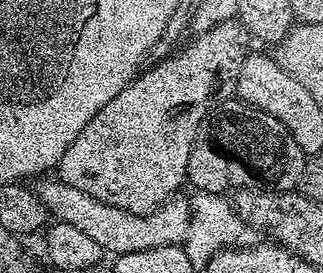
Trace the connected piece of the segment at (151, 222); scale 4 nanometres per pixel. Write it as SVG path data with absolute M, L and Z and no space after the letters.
M54 177L43 178L39 182L43 183L37 184L36 190L40 201L44 201L44 205L57 222L81 229L88 237L92 237L92 241L96 241L102 247L107 256L131 255L164 247L182 247L185 244L192 225L189 198L175 197L159 211L154 211L150 215L137 215L108 205L84 193L84 189L76 189L57 178L54 178L55 180L50 178Z

